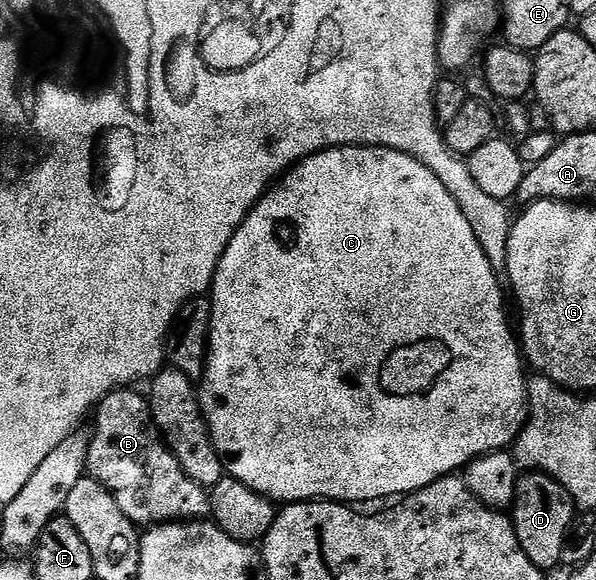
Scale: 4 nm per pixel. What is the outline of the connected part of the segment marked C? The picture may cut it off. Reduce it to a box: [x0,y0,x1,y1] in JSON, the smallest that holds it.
[198,146,528,506]

